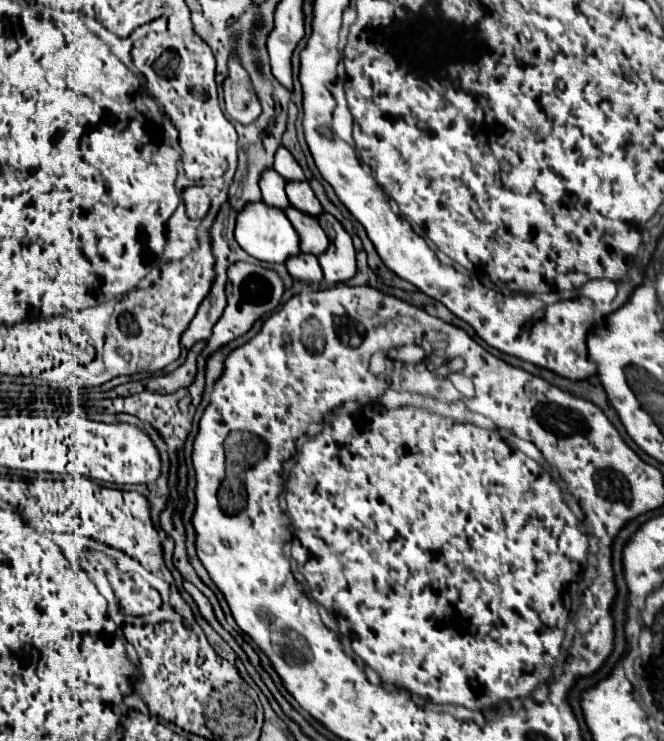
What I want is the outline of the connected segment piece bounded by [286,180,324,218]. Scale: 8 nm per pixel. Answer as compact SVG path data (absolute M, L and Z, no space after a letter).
M304 180L302 184L286 184L286 194L288 194L290 204L292 204L296 210L300 210L300 212L304 212L304 214L308 214L308 216L318 218L318 216L324 212L322 206L320 206L320 202L318 202L318 198L314 196L314 192L312 192L312 188L308 186L306 180Z

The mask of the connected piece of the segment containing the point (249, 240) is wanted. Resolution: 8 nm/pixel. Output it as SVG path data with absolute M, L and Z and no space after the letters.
M248 204L240 216L238 216L238 228L234 230L236 242L242 246L244 252L254 256L256 260L262 262L272 262L272 264L284 264L288 258L298 256L298 234L292 228L290 220L286 218L284 212L278 212L276 208L266 208L266 204Z

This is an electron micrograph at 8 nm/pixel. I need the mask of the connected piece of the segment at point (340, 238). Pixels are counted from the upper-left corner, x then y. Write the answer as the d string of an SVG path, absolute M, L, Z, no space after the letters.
M326 212L318 218L318 222L330 240L328 250L318 258L324 272L324 280L328 284L348 282L356 274L356 252L352 246L352 238L342 228L342 224Z

